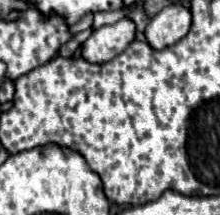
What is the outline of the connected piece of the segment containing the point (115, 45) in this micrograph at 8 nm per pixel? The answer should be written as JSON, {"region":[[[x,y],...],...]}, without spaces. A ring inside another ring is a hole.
{"region":[[[129,18],[95,30],[81,46],[81,56],[93,64],[105,64],[135,40],[135,24]]]}

